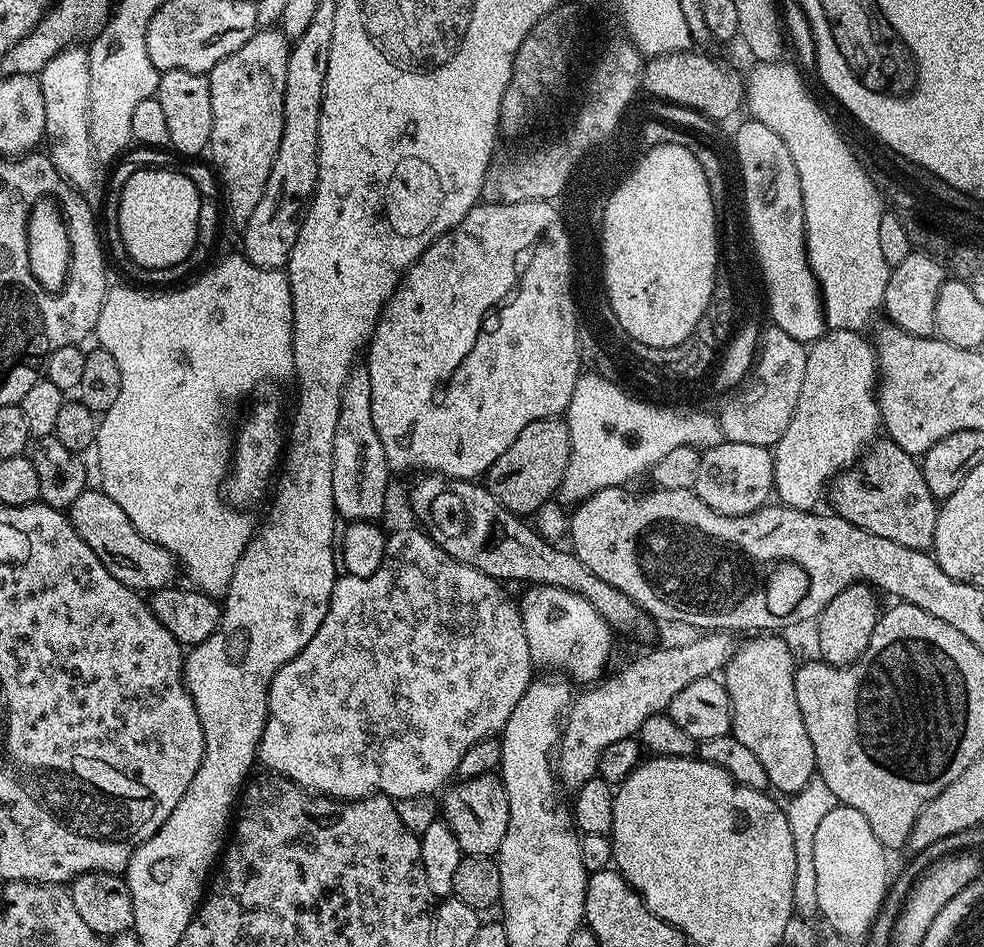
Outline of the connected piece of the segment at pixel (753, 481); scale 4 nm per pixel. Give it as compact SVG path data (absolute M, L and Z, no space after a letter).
M717 442L705 447L696 475L695 494L698 498L702 498L702 502L706 502L706 506L710 506L710 510L718 510L727 516L741 516L763 508L765 504L769 503L774 492L772 457L773 453L767 447L747 445L745 442Z

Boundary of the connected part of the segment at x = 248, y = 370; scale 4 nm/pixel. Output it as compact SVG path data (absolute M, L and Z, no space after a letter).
M236 254L236 256L228 256L221 264L213 266L209 272L204 272L200 277L197 278L193 284L188 284L185 288L180 288L177 292L143 292L140 288L116 288L116 286L109 287L108 296L104 299L104 305L100 311L100 317L96 323L96 330L94 333L95 339L97 340L99 347L105 348L110 355L114 358L114 362L118 362L118 370L122 374L122 390L118 390L118 402L114 402L114 406L110 406L110 410L103 413L99 417L98 427L96 430L96 443L94 445L94 453L96 452L96 460L100 463L100 484L99 487L107 494L110 498L114 498L114 502L118 502L118 506L122 506L122 510L126 510L126 518L130 518L130 522L134 522L134 530L138 530L138 534L142 534L142 538L146 538L150 542L154 542L158 546L162 546L165 550L174 557L182 569L185 572L191 582L197 589L204 592L205 595L220 598L223 597L224 593L227 592L230 586L230 578L234 574L234 566L238 562L238 558L242 554L242 550L245 546L251 542L254 535L254 520L247 515L247 511L239 508L229 506L222 499L222 481L225 479L226 473L230 468L230 457L232 449L234 447L233 437L230 435L230 428L228 432L228 420L227 416L232 412L232 403L235 400L240 400L243 396L248 396L252 391L255 390L259 384L268 384L271 380L284 380L289 379L290 373L292 372L292 363L294 362L294 350L292 349L292 295L290 294L290 286L288 285L288 277L283 271L275 268L259 268L254 266L243 254Z

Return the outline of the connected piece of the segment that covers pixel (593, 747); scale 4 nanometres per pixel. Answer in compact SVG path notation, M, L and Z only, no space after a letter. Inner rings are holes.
M708 630L697 636L700 636L697 640L688 640L685 644L674 645L673 648L656 648L653 652L646 653L617 676L610 680L609 678L601 679L595 686L589 687L581 696L579 693L573 699L566 713L566 723L562 728L558 755L554 760L554 771L563 787L565 784L569 790L581 788L587 780L597 775L602 750L606 750L606 746L619 740L633 739L639 733L642 722L646 722L646 718L650 718L655 712L664 712L668 703L683 688L690 686L690 682L698 682L698 678L703 676L716 676L723 669L734 651L733 637L724 630Z

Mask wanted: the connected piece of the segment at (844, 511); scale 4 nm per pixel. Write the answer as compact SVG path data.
M877 439L852 467L845 468L835 480L831 481L826 496L829 501L832 499L831 511L846 518L846 522L870 534L878 534L878 538L890 538L890 542L898 542L898 546L931 549L936 529L937 501L924 484L924 477L920 475L920 464L909 452L899 448L893 440Z

